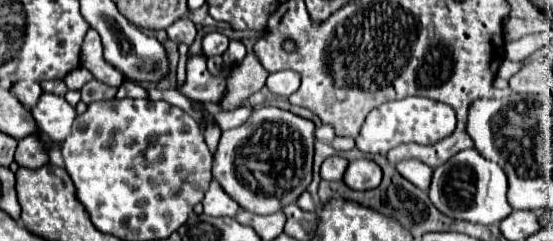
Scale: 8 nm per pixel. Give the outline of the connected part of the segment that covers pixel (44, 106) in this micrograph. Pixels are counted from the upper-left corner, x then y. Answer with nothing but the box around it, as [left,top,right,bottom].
[31,92,75,142]

